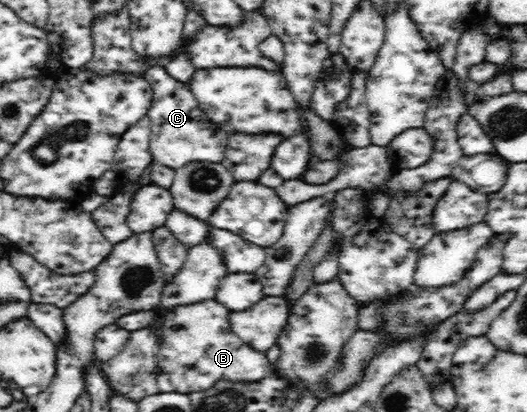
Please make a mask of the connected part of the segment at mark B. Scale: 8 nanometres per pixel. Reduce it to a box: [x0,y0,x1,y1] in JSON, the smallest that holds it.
[158,299,275,394]

